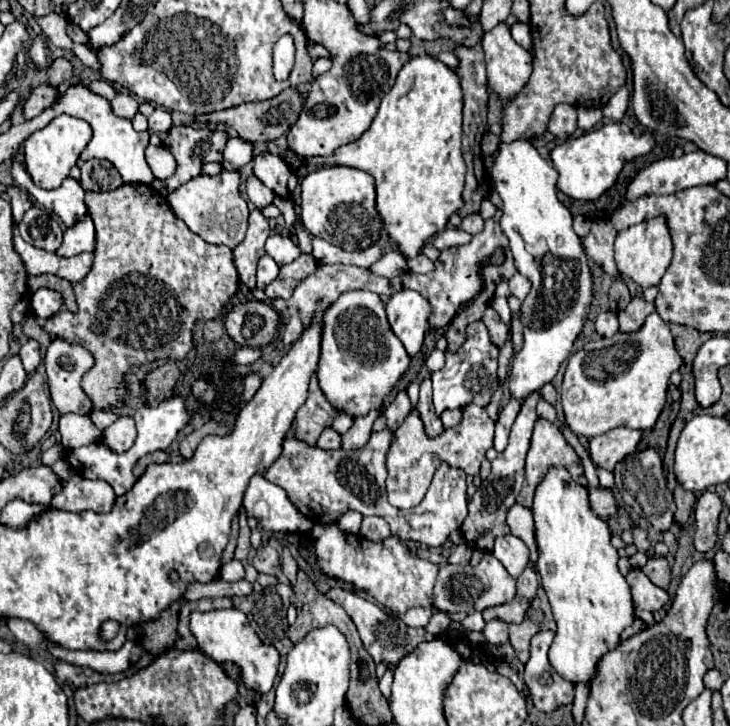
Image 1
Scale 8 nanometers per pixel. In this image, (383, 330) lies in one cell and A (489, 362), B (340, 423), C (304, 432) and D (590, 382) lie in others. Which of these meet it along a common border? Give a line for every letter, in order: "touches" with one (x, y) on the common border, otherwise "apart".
A: apart
B: touches (346, 414)
C: touches (324, 394)
D: apart

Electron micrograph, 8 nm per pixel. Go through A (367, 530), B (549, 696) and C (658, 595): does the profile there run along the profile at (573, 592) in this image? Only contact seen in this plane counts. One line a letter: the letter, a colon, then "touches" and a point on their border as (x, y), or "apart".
A: apart
B: touches (551, 663)
C: touches (630, 591)

